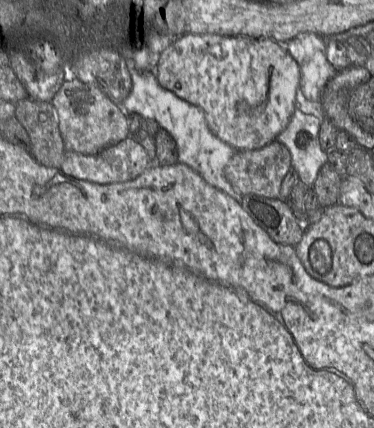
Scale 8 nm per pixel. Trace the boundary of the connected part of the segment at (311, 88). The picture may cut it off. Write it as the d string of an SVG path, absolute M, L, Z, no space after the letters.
M304 32L284 44L288 53L294 58L300 68L300 90L309 101L319 101L326 84L337 71L326 57L326 38L316 33Z

